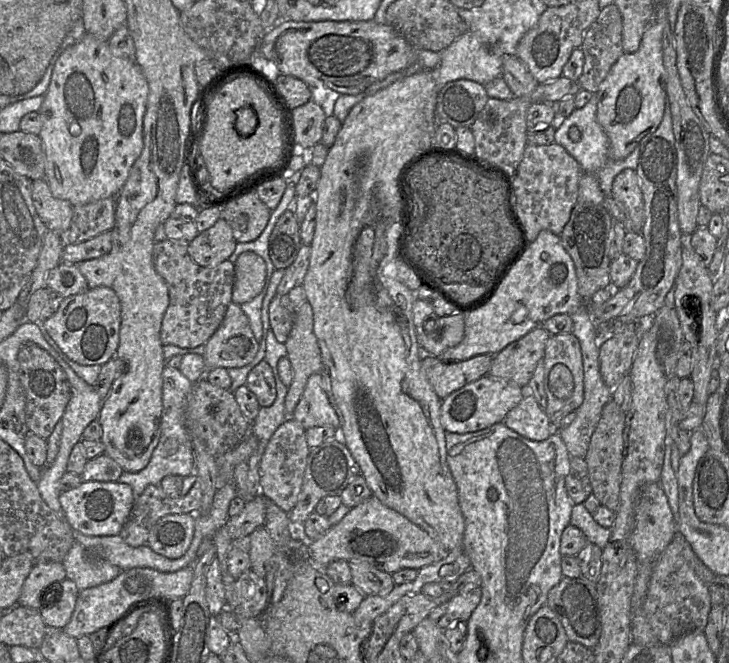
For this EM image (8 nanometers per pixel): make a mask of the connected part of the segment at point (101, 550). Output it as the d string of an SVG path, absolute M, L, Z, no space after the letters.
M73 530L73 536L75 541L79 542L87 551L102 557L122 571L135 567L147 567L165 573L176 572L193 565L197 559L199 546L205 538L201 532L196 531L186 553L180 558L169 559L154 552L147 545L130 546L120 535L85 535Z

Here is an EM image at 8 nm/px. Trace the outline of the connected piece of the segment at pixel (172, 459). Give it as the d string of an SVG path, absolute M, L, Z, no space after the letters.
M185 354L178 369L165 366L162 373L162 421L159 442L148 465L138 472L123 472L118 482L131 486L134 496L139 496L148 485L160 484L167 475L186 477L195 472L194 449L185 424L185 411L193 383L207 373L204 358L200 354Z

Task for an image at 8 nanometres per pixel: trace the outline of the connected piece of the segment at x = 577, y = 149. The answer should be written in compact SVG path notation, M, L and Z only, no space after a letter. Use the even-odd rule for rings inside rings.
M596 95L582 108L576 108L574 111L562 122L557 122L553 125L556 129L554 135L554 143L562 146L580 165L583 173L593 173L596 175L601 190L605 196L611 196L612 183L617 174L624 169L635 170L640 156L639 145L624 159L614 160L609 159L609 139L602 126L598 123L596 118L597 99ZM575 126L580 131L580 139L577 142L570 140L568 131L570 127Z

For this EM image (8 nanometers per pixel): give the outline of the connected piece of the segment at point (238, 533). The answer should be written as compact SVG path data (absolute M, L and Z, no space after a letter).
M259 493L251 500L246 500L243 510L229 517L226 526L232 539L250 534L257 528L264 526L267 499Z

